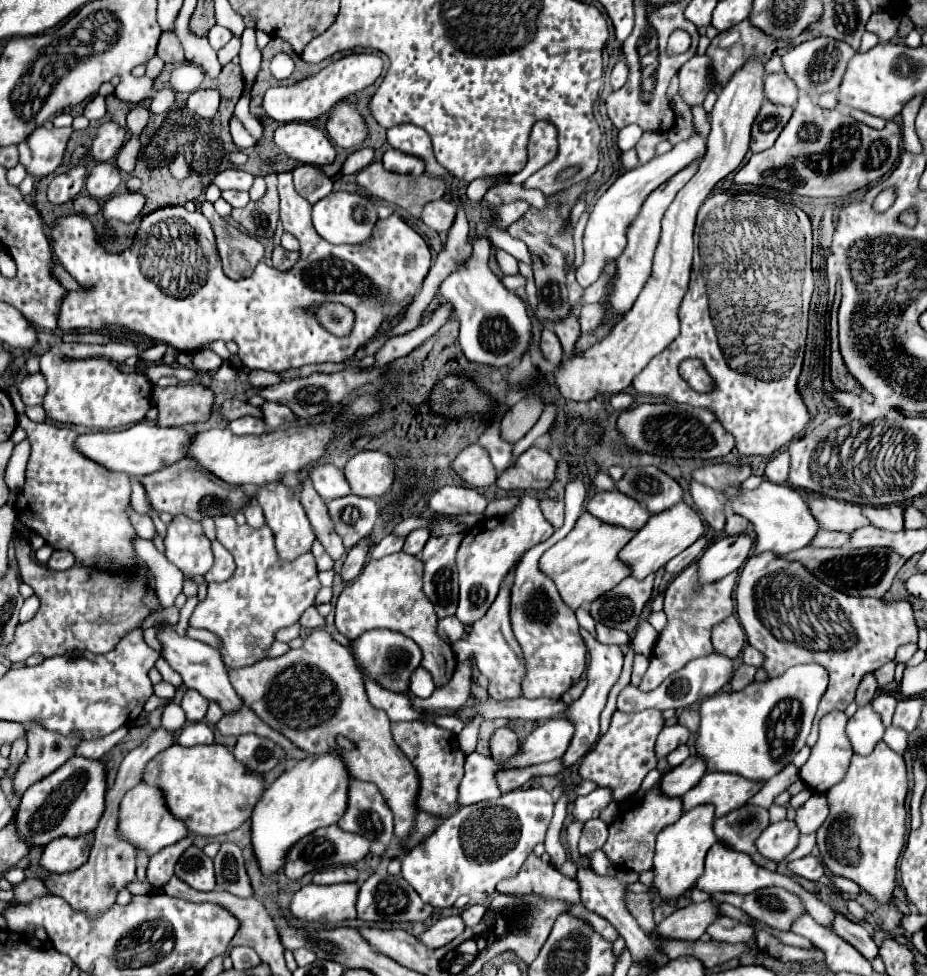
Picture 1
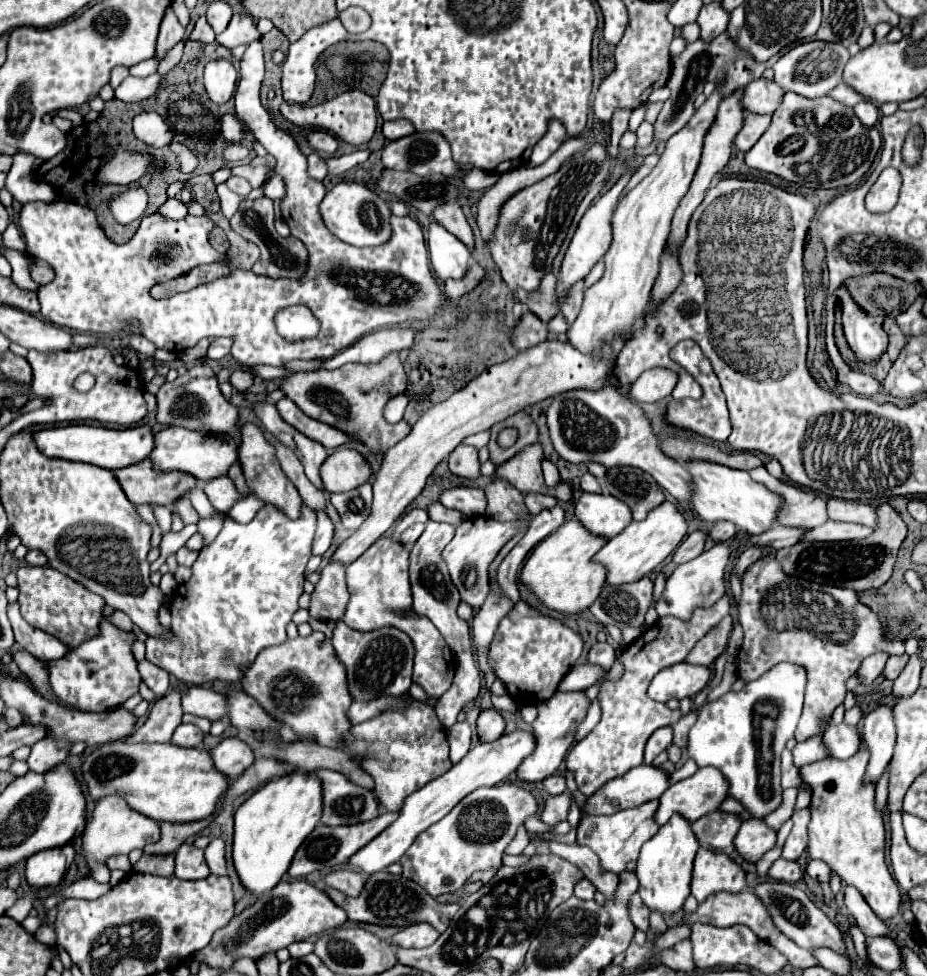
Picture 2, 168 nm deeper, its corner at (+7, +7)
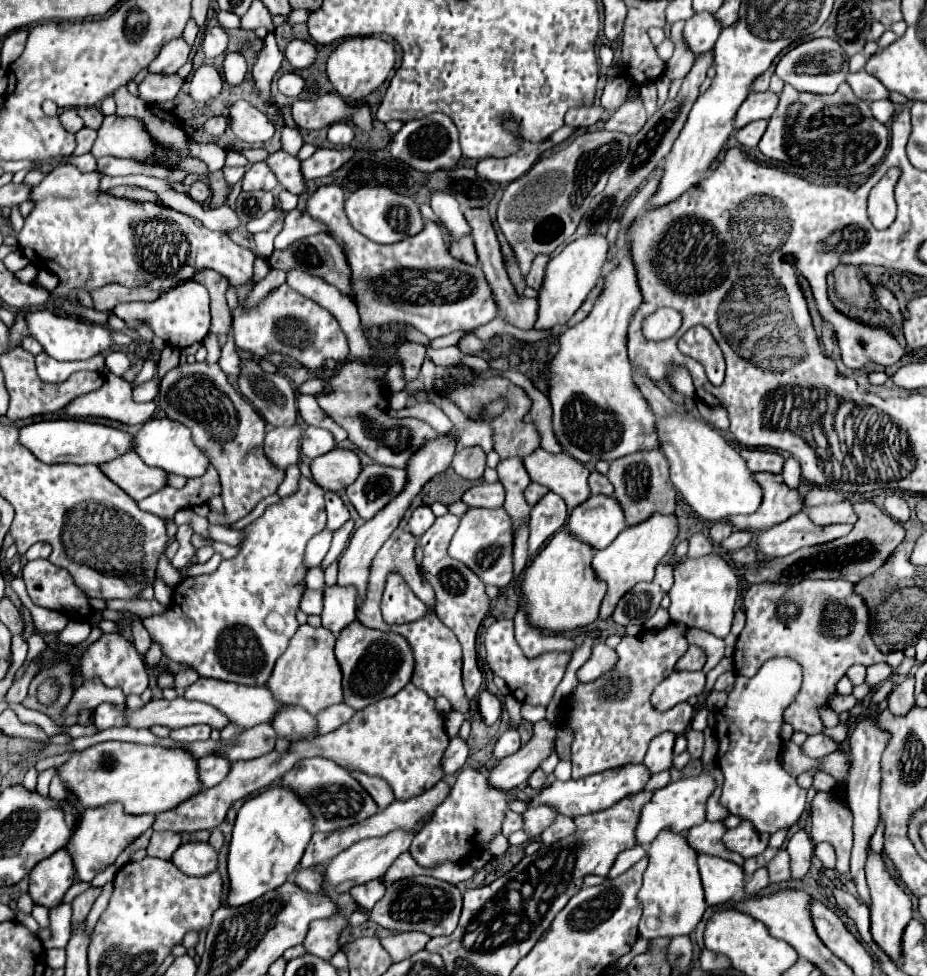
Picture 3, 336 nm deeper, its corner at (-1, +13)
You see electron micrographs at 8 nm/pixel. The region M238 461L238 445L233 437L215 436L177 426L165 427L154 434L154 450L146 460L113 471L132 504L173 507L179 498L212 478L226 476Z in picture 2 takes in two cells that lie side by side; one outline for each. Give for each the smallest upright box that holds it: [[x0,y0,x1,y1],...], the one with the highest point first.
[[149,426,238,484],[113,458,200,507]]

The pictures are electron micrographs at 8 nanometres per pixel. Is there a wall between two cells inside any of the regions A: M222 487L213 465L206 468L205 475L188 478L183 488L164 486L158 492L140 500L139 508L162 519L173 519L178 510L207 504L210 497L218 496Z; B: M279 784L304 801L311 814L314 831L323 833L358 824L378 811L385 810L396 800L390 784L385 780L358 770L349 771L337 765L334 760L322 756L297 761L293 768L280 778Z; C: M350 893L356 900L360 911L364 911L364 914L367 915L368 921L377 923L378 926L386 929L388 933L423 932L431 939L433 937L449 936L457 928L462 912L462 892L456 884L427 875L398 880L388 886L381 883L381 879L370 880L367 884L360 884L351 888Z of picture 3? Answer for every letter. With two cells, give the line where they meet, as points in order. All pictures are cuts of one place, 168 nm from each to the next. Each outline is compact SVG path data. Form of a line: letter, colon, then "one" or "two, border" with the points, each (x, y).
A: one
B: two, border (351, 771), (351, 776), (372, 798), (378, 810)
C: two, border (387, 886), (381, 898), (369, 911), (364, 912)

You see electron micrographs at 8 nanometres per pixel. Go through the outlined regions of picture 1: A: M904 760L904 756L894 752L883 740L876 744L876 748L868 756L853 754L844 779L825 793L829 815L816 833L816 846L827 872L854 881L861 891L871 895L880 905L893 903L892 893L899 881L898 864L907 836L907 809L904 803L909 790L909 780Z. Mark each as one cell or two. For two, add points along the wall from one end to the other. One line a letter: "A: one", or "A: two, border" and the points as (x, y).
A: one

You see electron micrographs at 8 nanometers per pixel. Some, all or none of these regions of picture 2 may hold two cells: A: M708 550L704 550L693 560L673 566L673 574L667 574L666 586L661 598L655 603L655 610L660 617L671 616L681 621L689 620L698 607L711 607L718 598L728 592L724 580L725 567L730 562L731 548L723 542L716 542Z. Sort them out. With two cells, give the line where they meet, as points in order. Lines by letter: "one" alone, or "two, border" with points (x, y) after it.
A: one

